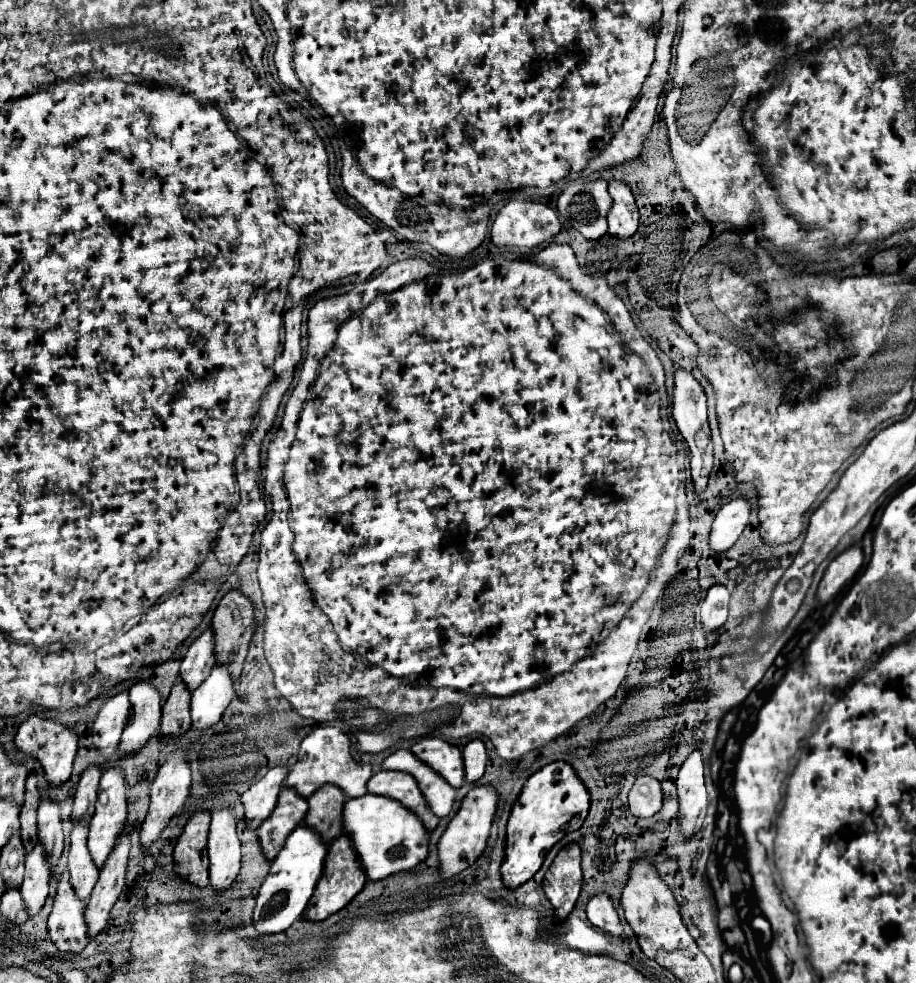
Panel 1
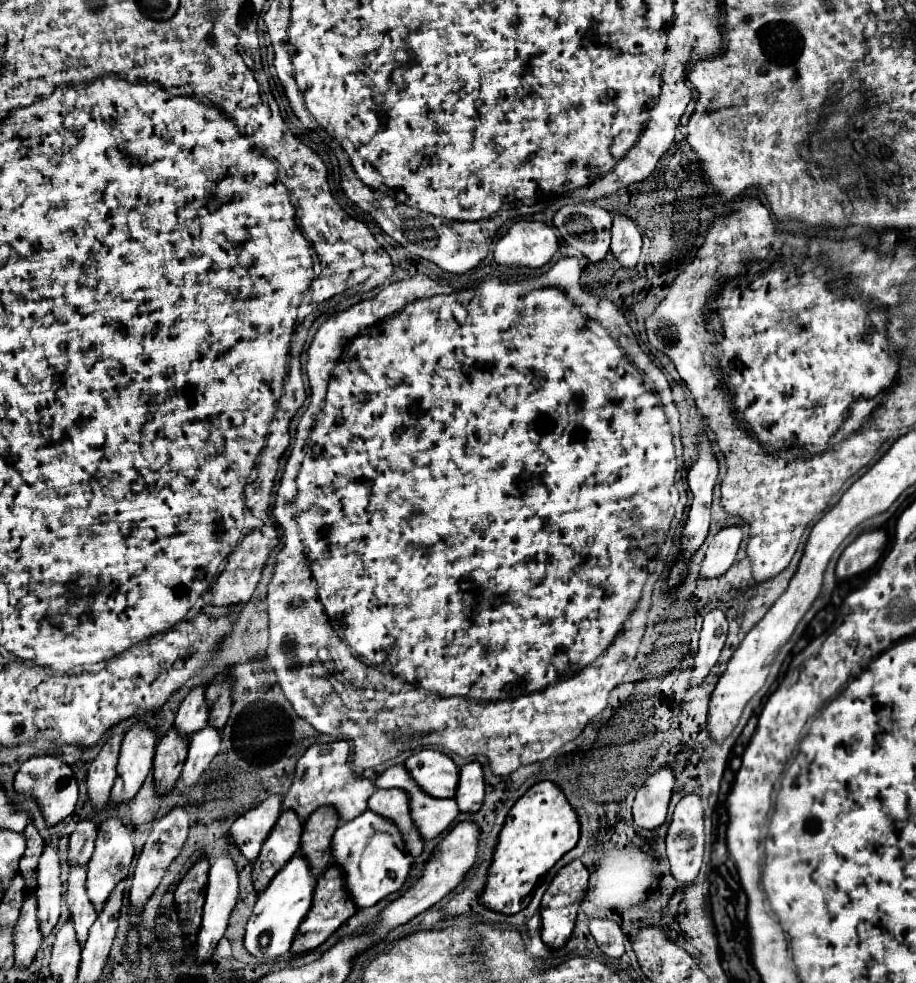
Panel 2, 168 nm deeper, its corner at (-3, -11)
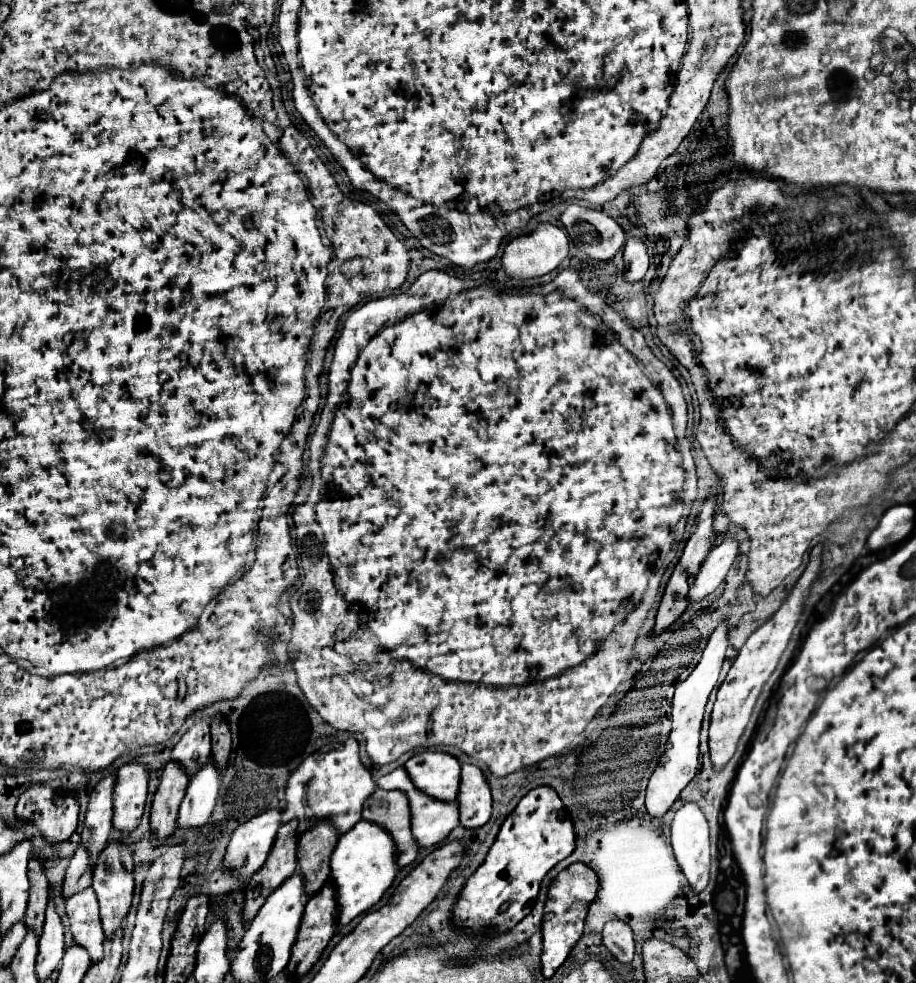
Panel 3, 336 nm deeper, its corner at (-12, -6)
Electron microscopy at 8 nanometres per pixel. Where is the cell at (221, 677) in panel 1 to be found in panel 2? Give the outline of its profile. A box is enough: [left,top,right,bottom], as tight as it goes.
[181,725,221,787]

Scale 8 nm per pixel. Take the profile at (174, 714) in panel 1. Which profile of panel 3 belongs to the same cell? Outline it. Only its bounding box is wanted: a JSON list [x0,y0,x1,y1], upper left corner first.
[150,760,188,840]

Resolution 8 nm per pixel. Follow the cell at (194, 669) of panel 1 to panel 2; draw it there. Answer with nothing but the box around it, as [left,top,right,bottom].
[175,687,209,739]

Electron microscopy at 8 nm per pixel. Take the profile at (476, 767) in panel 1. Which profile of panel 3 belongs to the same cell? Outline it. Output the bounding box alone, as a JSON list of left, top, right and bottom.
[458,764,492,828]

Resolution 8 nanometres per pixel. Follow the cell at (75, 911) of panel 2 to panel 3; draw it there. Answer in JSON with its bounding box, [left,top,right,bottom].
[66,888,104,962]

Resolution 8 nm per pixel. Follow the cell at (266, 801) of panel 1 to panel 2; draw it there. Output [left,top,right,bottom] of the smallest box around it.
[229,795,281,863]

